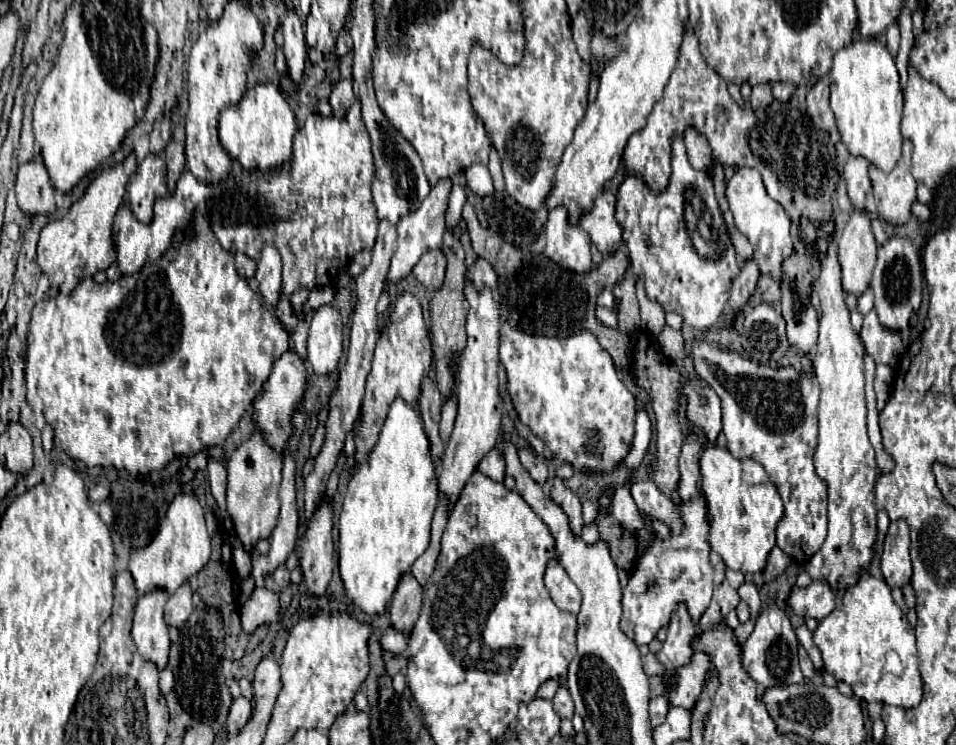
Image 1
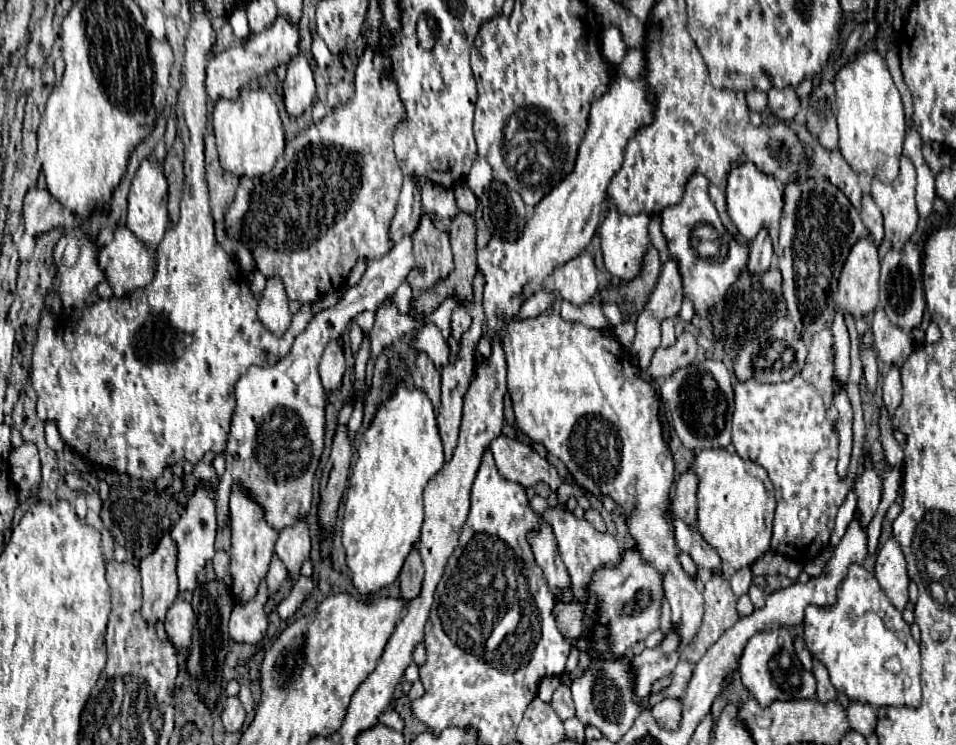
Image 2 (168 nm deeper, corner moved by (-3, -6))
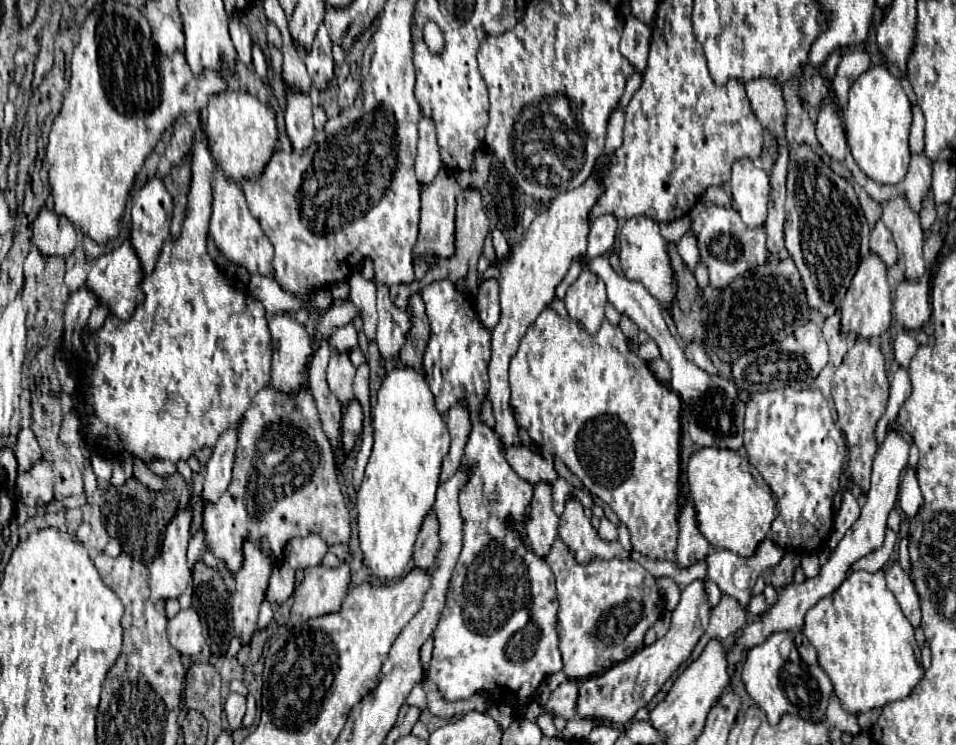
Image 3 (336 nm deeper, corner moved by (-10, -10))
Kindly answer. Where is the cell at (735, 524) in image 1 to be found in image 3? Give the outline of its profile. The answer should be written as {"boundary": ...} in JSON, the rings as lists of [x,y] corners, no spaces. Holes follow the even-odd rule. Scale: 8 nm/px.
{"boundary":[[[703,447],[695,451],[687,465],[687,479],[691,487],[691,501],[697,511],[697,523],[703,537],[721,549],[729,549],[741,557],[755,555],[761,541],[771,531],[771,523],[777,519],[777,501],[767,481],[755,471],[747,457],[731,449]]]}

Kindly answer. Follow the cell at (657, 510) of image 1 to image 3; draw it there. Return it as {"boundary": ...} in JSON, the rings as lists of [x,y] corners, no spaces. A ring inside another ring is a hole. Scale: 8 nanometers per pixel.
{"boundary":[[[765,539],[753,557],[743,559],[727,549],[713,549],[705,555],[707,577],[715,581],[721,593],[735,597],[743,607],[747,607],[751,599],[751,587],[757,577],[769,567],[777,565],[783,557],[783,549]]]}

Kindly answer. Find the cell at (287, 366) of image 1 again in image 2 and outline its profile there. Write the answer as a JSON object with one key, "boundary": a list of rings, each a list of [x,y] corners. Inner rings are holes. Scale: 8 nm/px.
{"boundary":[[[408,235],[382,259],[368,261],[360,283],[350,287],[334,307],[316,313],[308,327],[294,339],[290,353],[276,367],[250,367],[236,383],[236,409],[224,451],[226,471],[216,493],[218,529],[224,529],[230,519],[228,497],[234,485],[244,487],[250,499],[264,509],[264,519],[276,531],[296,525],[310,515],[314,499],[312,485],[324,449],[326,391],[318,377],[324,347],[332,339],[338,339],[358,313],[376,311],[384,299],[394,295],[396,287],[412,269],[412,263],[412,235]]]}

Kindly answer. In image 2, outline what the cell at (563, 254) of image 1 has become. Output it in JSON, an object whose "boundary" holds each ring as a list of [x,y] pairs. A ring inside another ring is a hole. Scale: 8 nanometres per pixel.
{"boundary":[[[586,251],[556,267],[554,281],[560,297],[576,307],[588,303],[598,291],[598,271]]]}

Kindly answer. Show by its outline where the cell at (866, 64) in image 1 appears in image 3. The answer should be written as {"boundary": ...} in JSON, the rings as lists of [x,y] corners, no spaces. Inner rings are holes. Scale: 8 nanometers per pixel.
{"boundary":[[[885,65],[869,67],[849,89],[849,103],[843,109],[847,145],[859,169],[877,183],[897,185],[903,181],[911,153],[909,153],[909,127],[911,103],[895,75]]]}

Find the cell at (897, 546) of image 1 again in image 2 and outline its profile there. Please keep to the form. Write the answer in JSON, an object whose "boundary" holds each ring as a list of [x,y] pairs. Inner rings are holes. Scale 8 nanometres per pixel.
{"boundary":[[[890,537],[876,555],[876,571],[874,571],[880,587],[892,601],[898,611],[904,611],[908,603],[908,573],[906,561],[900,551],[900,545],[894,537]]]}

